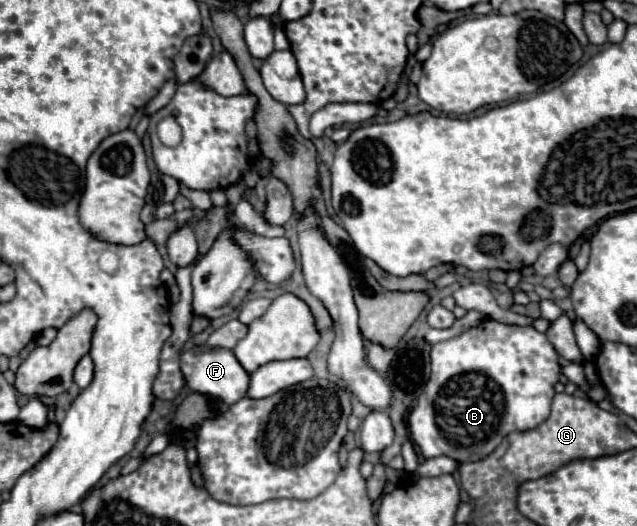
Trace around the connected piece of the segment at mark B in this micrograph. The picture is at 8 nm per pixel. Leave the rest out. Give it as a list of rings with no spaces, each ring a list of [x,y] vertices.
[[[483,319],[481,325],[431,347],[431,377],[407,415],[411,441],[425,459],[447,455],[457,463],[481,461],[489,457],[509,433],[531,431],[549,417],[555,395],[553,385],[559,381],[559,373],[559,357],[545,333],[539,333],[533,327]]]

